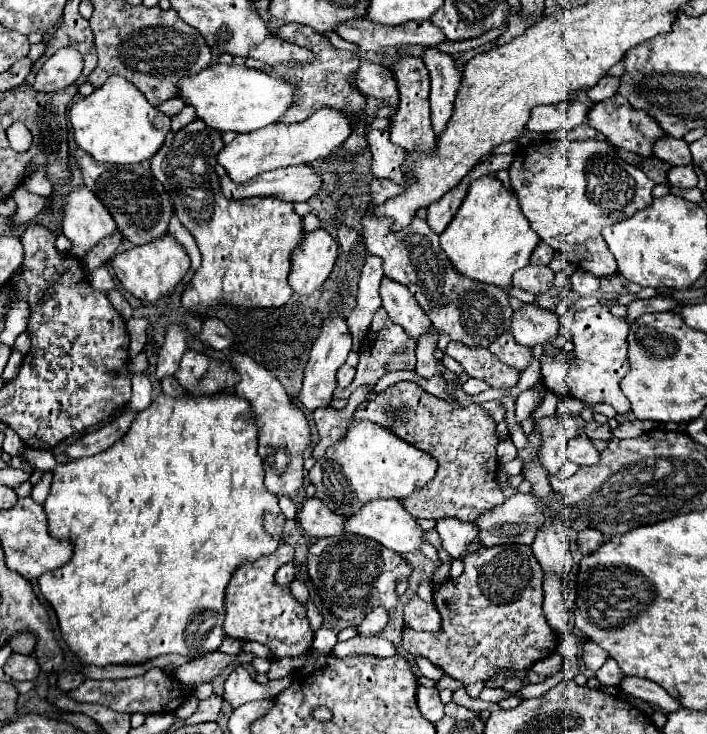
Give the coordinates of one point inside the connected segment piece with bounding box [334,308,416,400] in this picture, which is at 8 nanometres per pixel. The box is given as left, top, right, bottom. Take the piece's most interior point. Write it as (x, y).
(387, 347)

